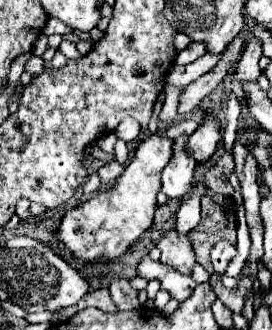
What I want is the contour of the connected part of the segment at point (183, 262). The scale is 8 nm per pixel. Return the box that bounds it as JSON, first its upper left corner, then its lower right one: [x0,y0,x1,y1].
[155,229,195,275]

